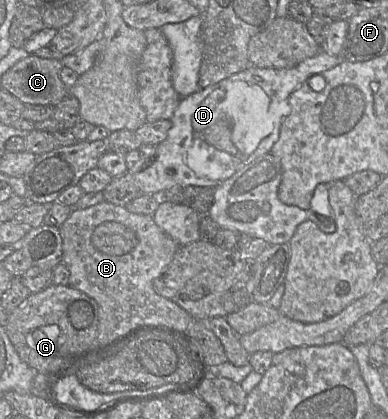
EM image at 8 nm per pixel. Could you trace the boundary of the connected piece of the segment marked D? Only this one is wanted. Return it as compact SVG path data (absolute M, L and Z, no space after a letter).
M320 50L315 56L306 58L290 68L249 66L227 79L181 98L170 119L172 126L167 137L156 146L155 161L144 170L133 173L141 195L161 195L164 190L177 185L216 187L240 170L238 164L246 157L248 157L248 163L251 163L257 157L270 153L279 138L283 120L291 112L290 94L311 76L329 70L338 64L338 57Z

